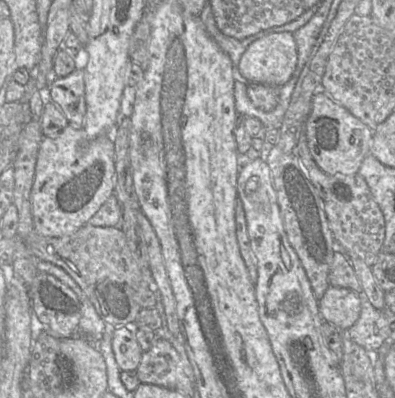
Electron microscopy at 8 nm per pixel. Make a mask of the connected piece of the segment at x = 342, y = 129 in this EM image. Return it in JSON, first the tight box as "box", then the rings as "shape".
{"box":[305,90,374,176],"shape":[[[321,90],[313,97],[305,132],[308,148],[318,167],[328,175],[346,176],[358,173],[363,160],[370,154],[374,134],[368,126]]]}

